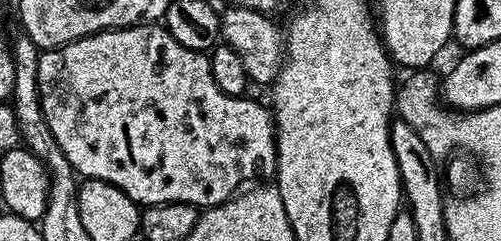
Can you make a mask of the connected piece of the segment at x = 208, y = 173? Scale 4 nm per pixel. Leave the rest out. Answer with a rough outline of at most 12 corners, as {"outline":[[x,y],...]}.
{"outline":[[162,25],[42,51],[49,132],[140,207],[274,171],[275,119]]}

